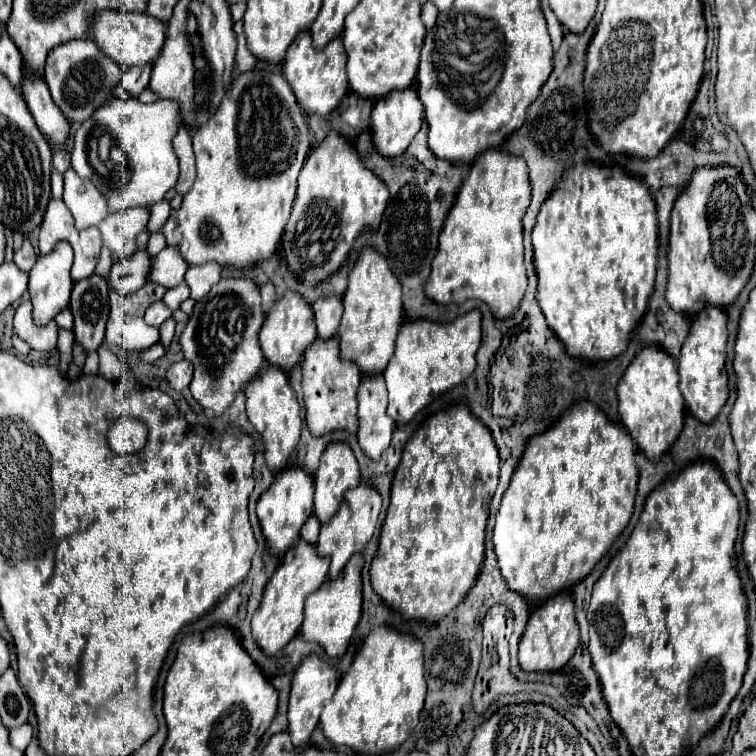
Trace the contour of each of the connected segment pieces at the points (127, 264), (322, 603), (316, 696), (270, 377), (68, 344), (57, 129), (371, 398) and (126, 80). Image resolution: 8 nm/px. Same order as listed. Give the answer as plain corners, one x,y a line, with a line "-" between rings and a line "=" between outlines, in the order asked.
139,251
129,261
117,261
107,273
107,283
119,295
131,295
147,281
147,273
151,267
151,259
147,251
=
355,555
351,563
343,569
343,575
335,581
325,581
319,591
313,591
305,603
305,619
301,625
301,637
305,641
319,643
329,657
343,657
351,635
361,619
361,603
363,603
363,589
361,589
361,567
363,555
=
309,655
301,661
297,667
293,681
291,681
291,697
289,697
289,735
295,747
307,745
313,729
319,723
321,711
325,703
333,697
335,689
339,685
339,677
331,665
327,665
319,655
=
265,365
261,369
259,379
249,383
245,387
245,397
247,397
247,419
255,427
257,435
263,441
263,453
265,453
265,463
273,473
279,473
285,469
293,449
299,443
299,433
301,433
301,415
299,415
299,403
295,397
295,391
291,389
285,373
275,367
275,365
=
59,331
57,351
59,351
59,373
67,375
69,363
71,363
71,349
73,349
73,333
71,331
=
25,71
21,89
39,131
47,137
51,145
65,145
69,137
69,121
67,117
63,117
59,107
55,107
47,83
43,79
27,75
=
363,375
359,387
359,445
365,455
379,461
391,443
395,421
385,413
387,387
383,375
=
151,65
131,67
124,70
120,85
131,97
137,97
147,87
149,77
151,77

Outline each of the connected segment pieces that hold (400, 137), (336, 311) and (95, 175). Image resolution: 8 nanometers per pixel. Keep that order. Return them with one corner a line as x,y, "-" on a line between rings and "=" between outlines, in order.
403,89
403,91
391,91
383,95
381,99
375,101
373,113
371,113
371,135
377,151
383,157
399,157
403,151
407,151
411,139
419,133
423,123
423,105
419,103
419,97
413,89
=
325,297
313,303
313,313
317,319
319,339
333,339
337,335
337,327
343,315
343,303
337,297
=
111,99
77,129
71,167
79,177
103,191
111,213
133,207
151,207
175,187
179,177
179,161
173,153
177,127
179,113
171,101
143,105
137,99

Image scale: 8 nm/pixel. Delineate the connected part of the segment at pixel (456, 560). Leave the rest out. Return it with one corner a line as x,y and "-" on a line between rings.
465,403
455,405
449,411
441,411
437,413
427,425
423,425
421,429
417,429
417,433
407,441
405,449
403,449
403,457
401,463
395,471
393,477
393,485
391,485
391,503
387,509
387,517
385,517
385,527
381,529
381,539
379,539
379,547
377,547
377,555
371,563
371,585
375,589
375,593
397,613
401,613
405,619
419,619
419,621
427,621
427,623
437,623
441,621
445,615
449,615
469,593
469,587
475,583
481,563
483,563
483,551
485,551
485,525
487,525
487,517
489,517
489,505
491,505
491,497
495,493
499,481
499,451
495,447
495,441
491,437
491,431
471,413
471,409

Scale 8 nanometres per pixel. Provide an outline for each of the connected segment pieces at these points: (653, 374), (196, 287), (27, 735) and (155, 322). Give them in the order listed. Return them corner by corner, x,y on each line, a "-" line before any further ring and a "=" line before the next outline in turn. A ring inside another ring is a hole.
641,351
627,371
623,373
617,385
619,399
619,415
627,429
627,433
637,443
639,451
653,463
661,459
661,455
675,443
679,431
683,427
685,403
679,391
679,375
677,365
665,351
=
203,263
199,267
189,267
185,273
185,281
189,283
191,297
195,301
203,299
207,291
221,279
221,267
217,263
=
23,723
23,725
17,727
17,729
11,729
11,743
13,743
13,747
17,747
19,751
25,751
25,749
27,749
31,737
33,737
33,729
31,729
29,723
=
163,301
153,303
153,305
147,309
147,313
145,313
145,321
147,321
151,327
161,327
161,323
163,323
165,319
169,319
169,317
171,317
171,309
167,309

